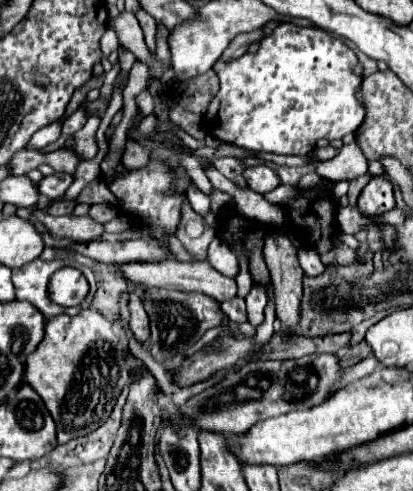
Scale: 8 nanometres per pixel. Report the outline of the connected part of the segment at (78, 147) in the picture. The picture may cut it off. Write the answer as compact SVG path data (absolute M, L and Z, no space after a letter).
M92 114L88 118L88 122L84 124L82 130L78 130L72 138L68 138L66 146L72 148L78 156L82 156L84 160L92 160L98 154L98 146L96 146L96 130L100 126L101 118Z

